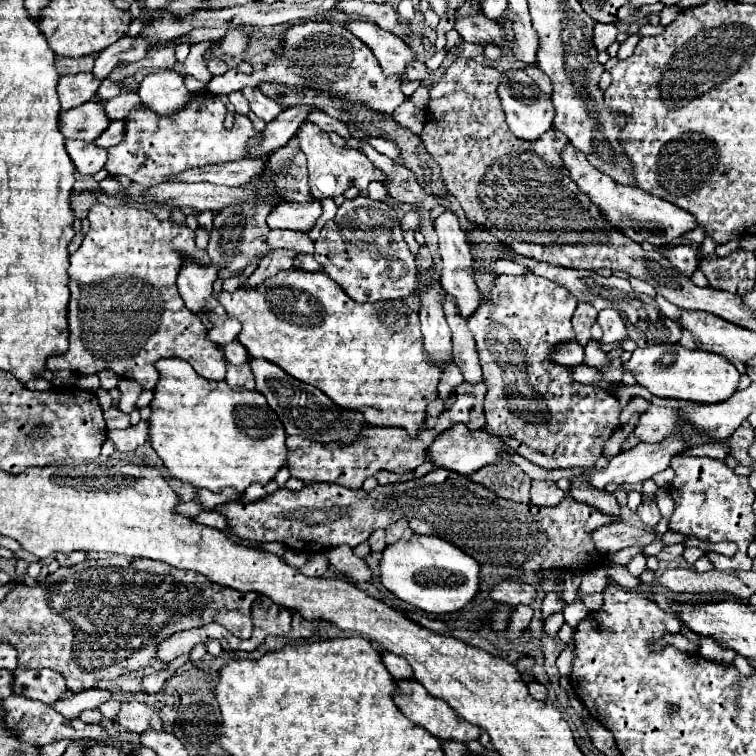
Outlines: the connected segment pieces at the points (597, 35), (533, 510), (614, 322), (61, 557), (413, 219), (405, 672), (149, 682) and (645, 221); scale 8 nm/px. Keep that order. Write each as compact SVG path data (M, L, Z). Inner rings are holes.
M596 24L594 26L594 46L596 50L606 50L616 40L616 26L614 24Z
M436 468L428 472L422 478L414 478L408 482L396 482L386 486L376 486L374 490L348 490L344 486L336 484L324 484L316 482L312 486L304 486L300 492L280 488L274 494L268 494L268 498L252 504L240 504L230 502L230 506L218 506L220 514L228 518L228 524L232 532L244 540L250 542L282 542L294 550L304 552L320 552L330 546L358 546L368 540L368 536L378 530L386 528L388 524L404 518L408 520L410 528L416 534L424 536L440 536L452 544L456 544L460 550L468 552L472 558L476 558L480 564L498 564L498 566L512 566L520 568L524 572L542 572L542 570L554 570L554 568L568 568L568 570L586 570L590 566L598 566L604 562L604 558L594 550L594 544L590 542L590 532L598 526L614 522L614 518L598 512L592 506L586 506L582 502L576 502L574 498L566 496L556 508L540 508L534 504L520 504L520 502L508 502L504 498L496 498L490 490L484 490L484 486L476 486L470 478L456 474L452 470Z
M604 308L598 312L598 318L596 318L596 324L600 324L604 336L602 336L602 344L610 344L610 342L616 342L616 340L622 340L626 338L626 332L624 332L624 322L620 318L620 314L612 308Z
M72 552L72 554L56 554L56 560L60 566L74 566L86 560L86 554L82 552Z
M417 212L407 213L400 221L401 230L404 232L416 232L420 221L420 214Z
M378 648L378 650L382 654L384 666L394 676L394 680L412 680L414 678L414 670L412 670L412 666L404 658L400 658L400 656L392 654L392 652L384 652L382 648Z
M176 658L176 660L174 660L174 662L172 662L172 664L166 668L166 670L146 676L146 678L144 678L144 682L142 682L144 692L146 692L146 694L156 694L156 692L162 688L164 680L166 680L166 678L170 678L170 674L172 674L172 672L174 672L178 666L182 666L186 660L188 660L188 658Z
M566 146L562 150L562 160L564 160L566 168L570 170L572 180L580 186L580 190L586 192L596 206L600 206L600 210L612 222L614 228L620 228L634 242L638 242L638 244L650 242L652 246L660 248L696 228L696 218L692 218L692 214L688 214L686 210L680 210L678 206L674 206L662 198L656 198L644 190L622 186L622 184L614 182L610 176L606 176L600 170L596 170L594 166L590 166L586 156L580 150Z

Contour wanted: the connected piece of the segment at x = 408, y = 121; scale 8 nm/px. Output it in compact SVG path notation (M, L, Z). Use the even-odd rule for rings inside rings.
M404 100L394 112L392 112L394 120L402 126L406 126L408 130L412 130L414 134L420 134L422 132L422 126L424 126L424 112L418 110L410 100Z

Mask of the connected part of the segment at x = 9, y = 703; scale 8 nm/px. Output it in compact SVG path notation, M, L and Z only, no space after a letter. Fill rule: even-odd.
M12 694L8 698L2 700L2 710L6 712L6 724L12 732L16 732L16 736L22 738L22 742L28 744L36 744L36 746L44 746L62 738L70 738L70 740L78 740L78 738L94 738L96 742L112 742L112 738L108 736L106 728L96 724L96 726L88 726L82 720L66 720L62 718L62 714L58 714L56 710L52 710L50 704L26 698L22 694Z

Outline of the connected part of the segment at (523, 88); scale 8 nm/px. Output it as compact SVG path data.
M508 70L502 74L500 82L500 100L506 112L506 122L508 128L522 140L538 140L544 132L552 130L552 120L554 120L554 106L548 94L544 94L536 82L526 76L522 70Z

